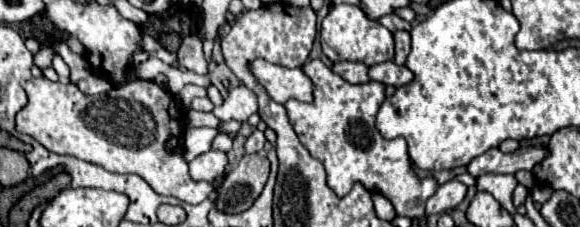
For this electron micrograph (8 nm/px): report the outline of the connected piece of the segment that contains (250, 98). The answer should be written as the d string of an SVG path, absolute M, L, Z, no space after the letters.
M243 84L231 88L227 100L221 106L215 106L213 110L213 114L219 120L239 120L239 122L245 122L255 112L257 112L257 96Z

